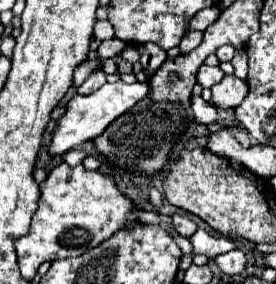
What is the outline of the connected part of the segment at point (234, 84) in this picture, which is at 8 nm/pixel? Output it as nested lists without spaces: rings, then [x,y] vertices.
[[[225,75],[217,85],[211,87],[213,91],[213,103],[221,109],[227,109],[227,107],[237,107],[245,97],[247,97],[247,91],[249,91],[249,85],[247,81],[235,77],[235,75]]]

